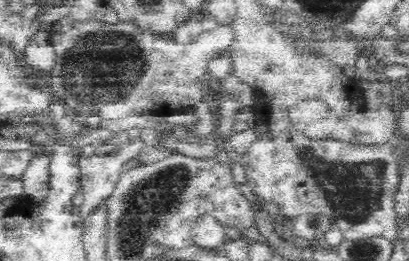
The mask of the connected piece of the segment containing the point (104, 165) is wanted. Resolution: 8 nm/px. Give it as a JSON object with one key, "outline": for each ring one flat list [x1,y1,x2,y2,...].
{"outline":[[136,138,107,155,78,156,78,193,83,194,84,201,76,212,84,218,99,202,109,197,119,181,123,165,131,159,136,161,143,147,144,143]]}

